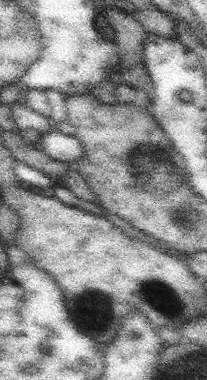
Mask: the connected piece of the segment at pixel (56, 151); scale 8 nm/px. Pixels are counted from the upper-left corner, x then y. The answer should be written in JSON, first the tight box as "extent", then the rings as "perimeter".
{"extent":[37,129,83,163],"perimeter":[[[51,129],[49,133],[45,133],[37,141],[37,145],[47,157],[51,157],[55,161],[65,161],[65,163],[75,161],[77,163],[83,157],[83,145],[81,145],[79,137],[65,135],[59,129]]]}

